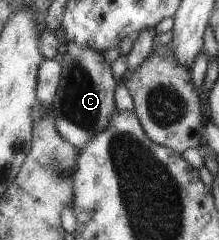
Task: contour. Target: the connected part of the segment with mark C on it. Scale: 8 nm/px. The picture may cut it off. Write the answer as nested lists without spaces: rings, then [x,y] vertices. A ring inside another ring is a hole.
[[[74,42],[66,43],[65,54],[61,56],[63,67],[61,82],[52,103],[55,112],[55,125],[65,140],[83,148],[95,133],[106,127],[114,111],[114,77],[110,63],[104,61],[102,53]]]

